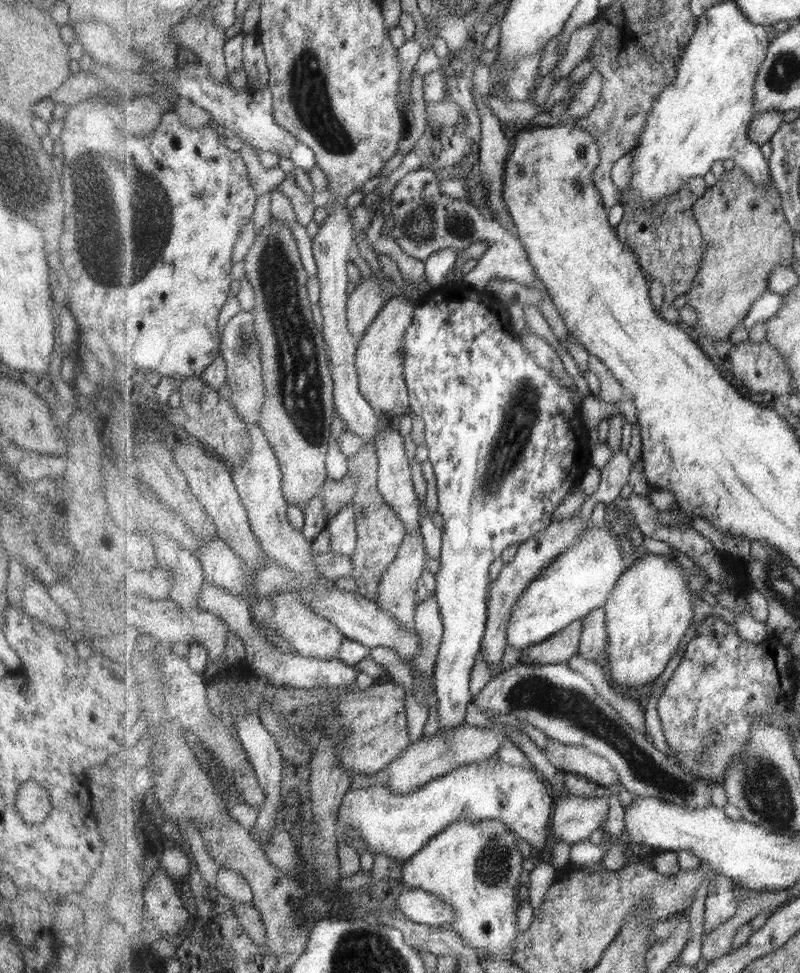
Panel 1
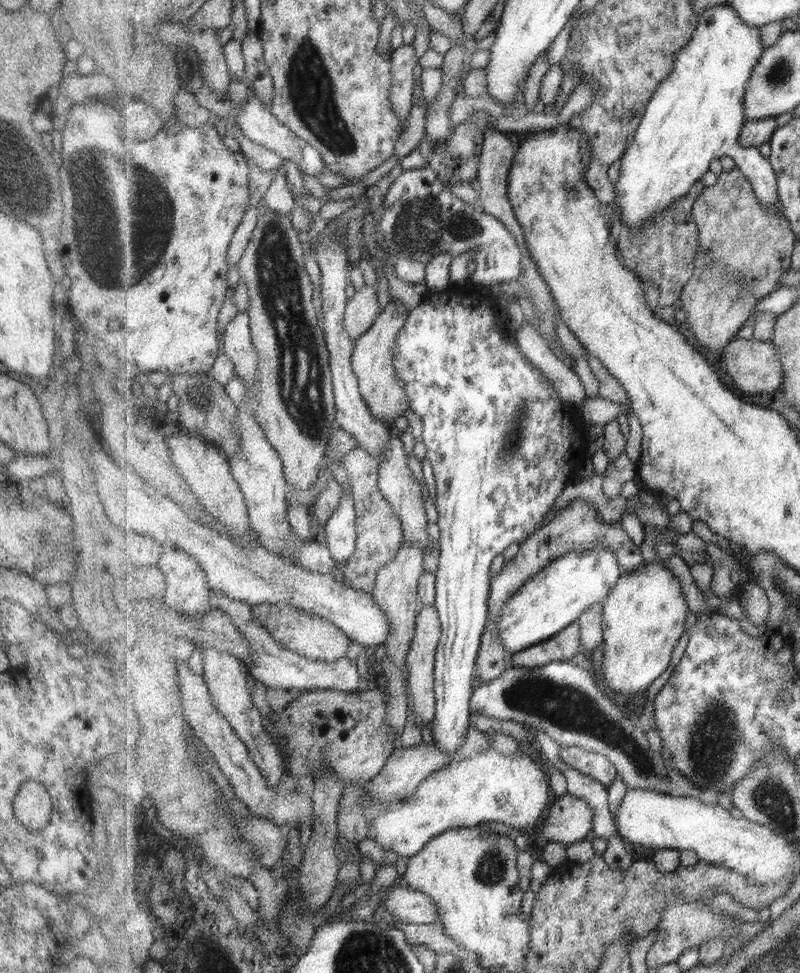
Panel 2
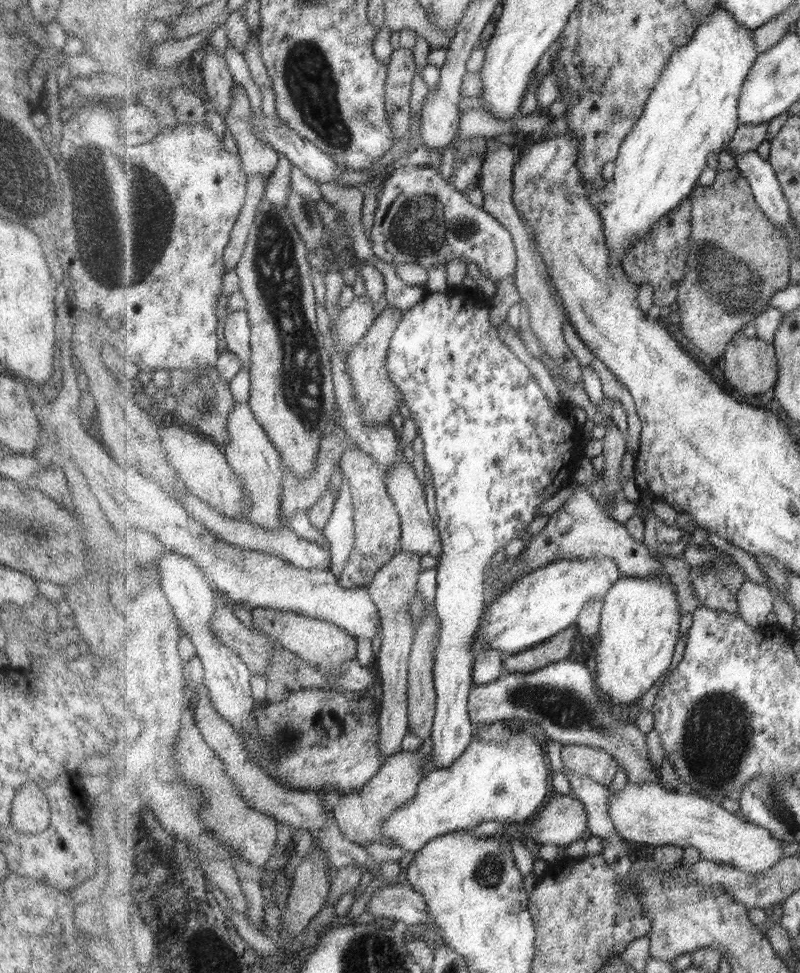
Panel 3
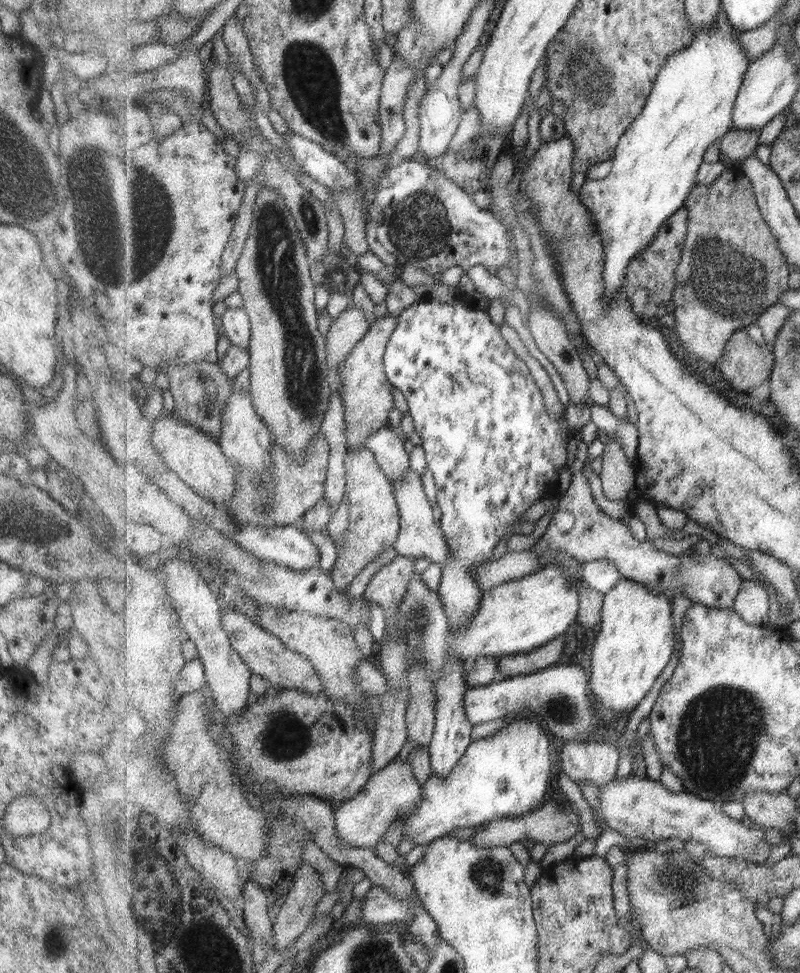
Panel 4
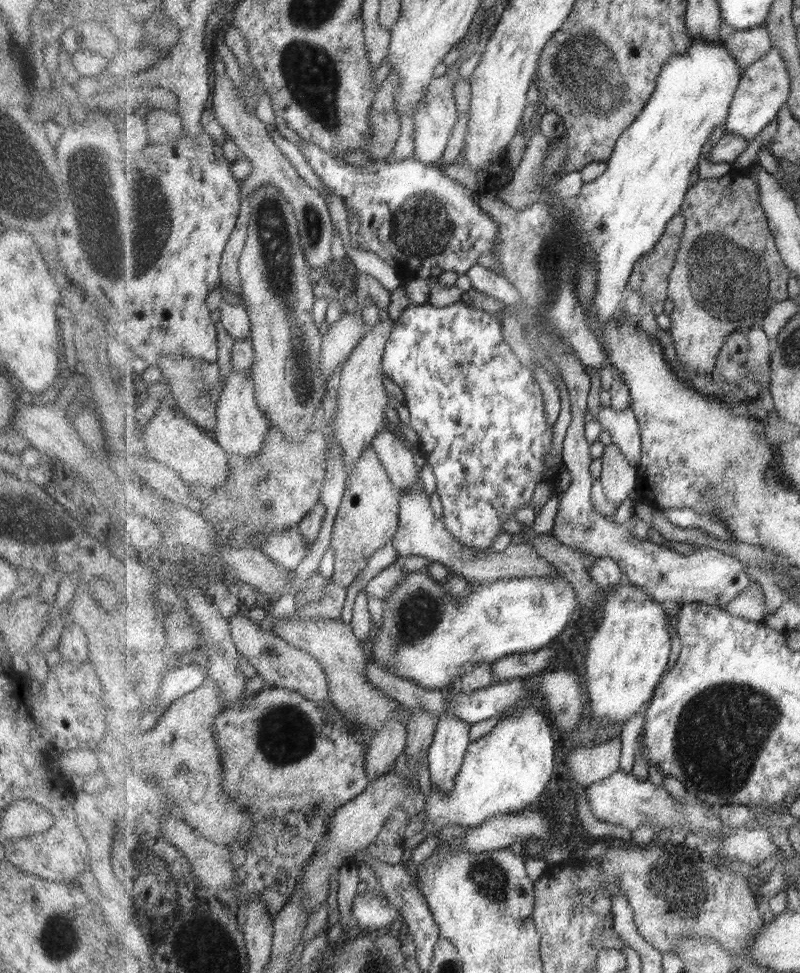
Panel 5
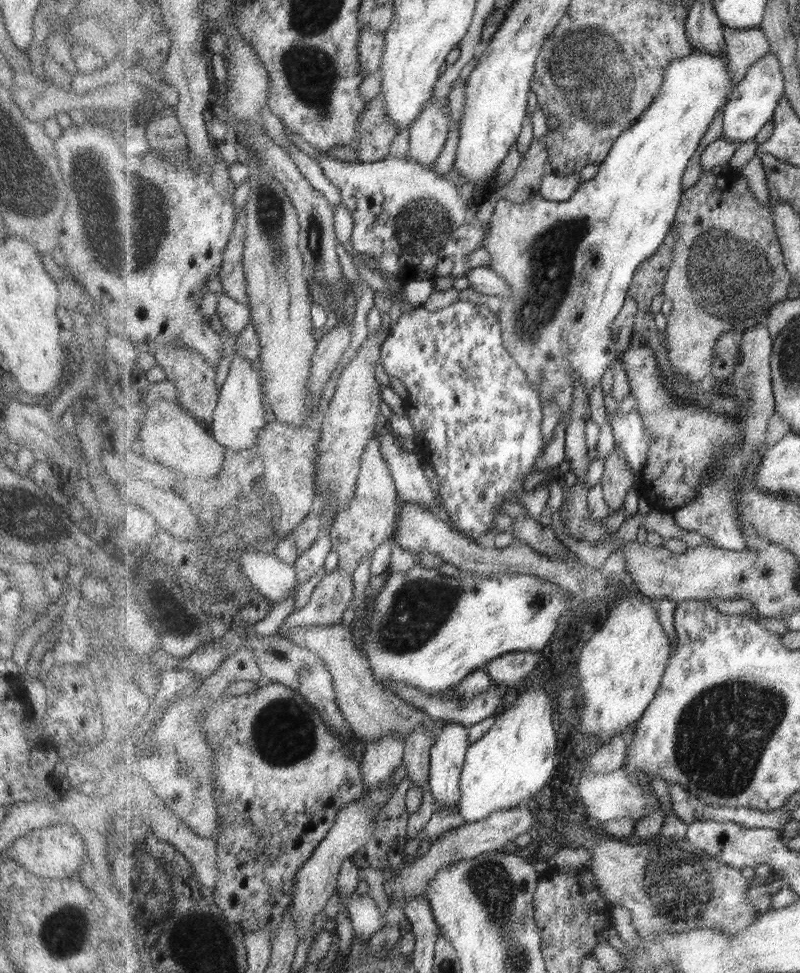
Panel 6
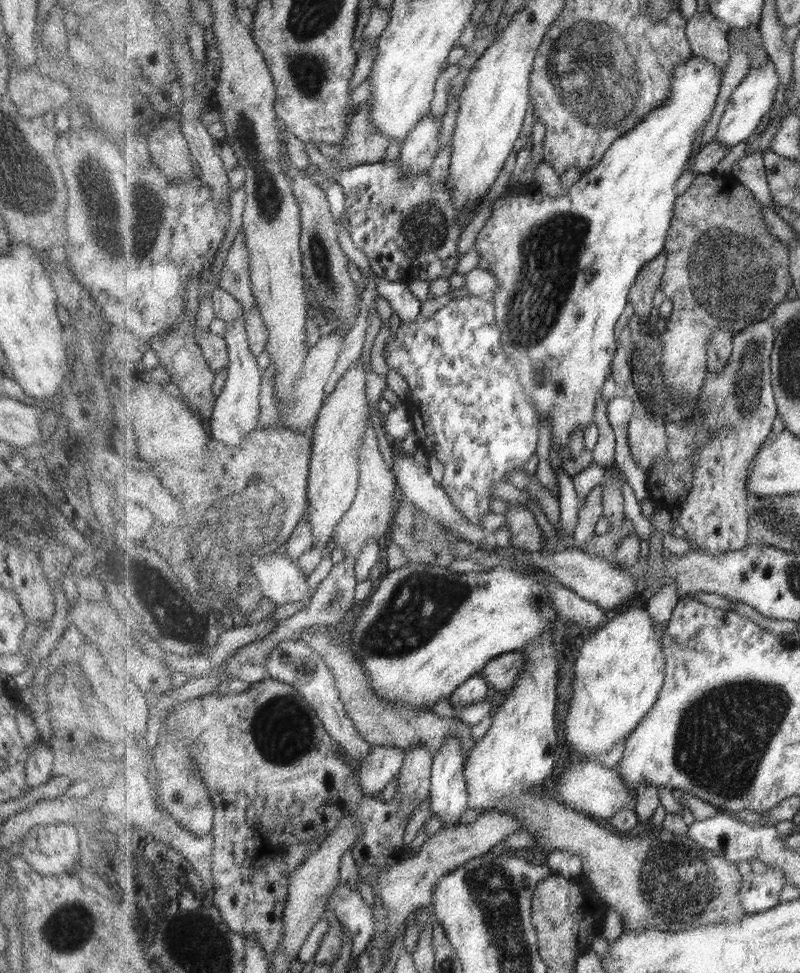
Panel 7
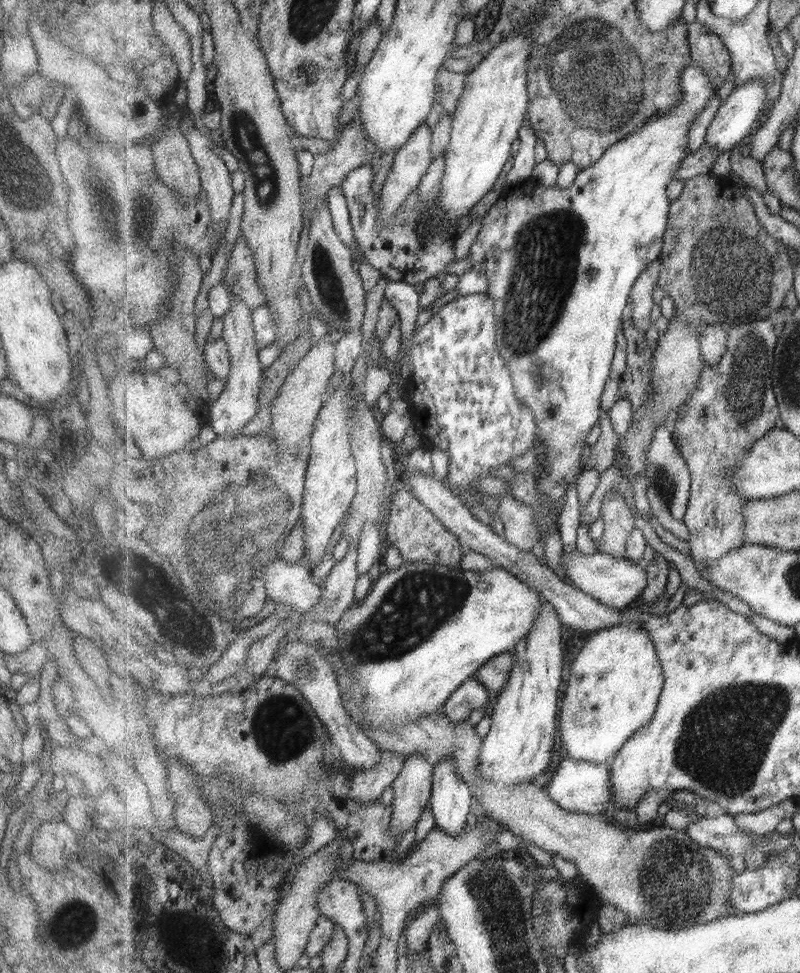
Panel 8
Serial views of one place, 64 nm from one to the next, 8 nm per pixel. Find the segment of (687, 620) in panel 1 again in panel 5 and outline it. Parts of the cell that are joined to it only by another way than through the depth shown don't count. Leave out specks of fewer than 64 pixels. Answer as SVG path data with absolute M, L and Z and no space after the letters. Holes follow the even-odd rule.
M631 582L616 586L605 599L602 620L588 644L585 655L584 684L590 697L591 714L595 723L604 721L625 724L654 697L658 684L664 677L671 656L671 629L667 612L663 608L665 604L655 601L646 589L639 588Z

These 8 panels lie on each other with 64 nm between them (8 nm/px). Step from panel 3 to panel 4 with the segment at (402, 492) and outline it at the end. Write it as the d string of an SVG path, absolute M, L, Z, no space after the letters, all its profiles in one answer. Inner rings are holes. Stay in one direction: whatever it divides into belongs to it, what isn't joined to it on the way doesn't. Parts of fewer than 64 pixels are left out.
M411 470L407 478L394 483L394 493L398 499L402 528L394 550L398 556L416 558L430 558L433 562L444 565L451 557L450 545L439 520L435 520L435 512L431 502L427 500L427 494L423 490L423 482L419 472Z

